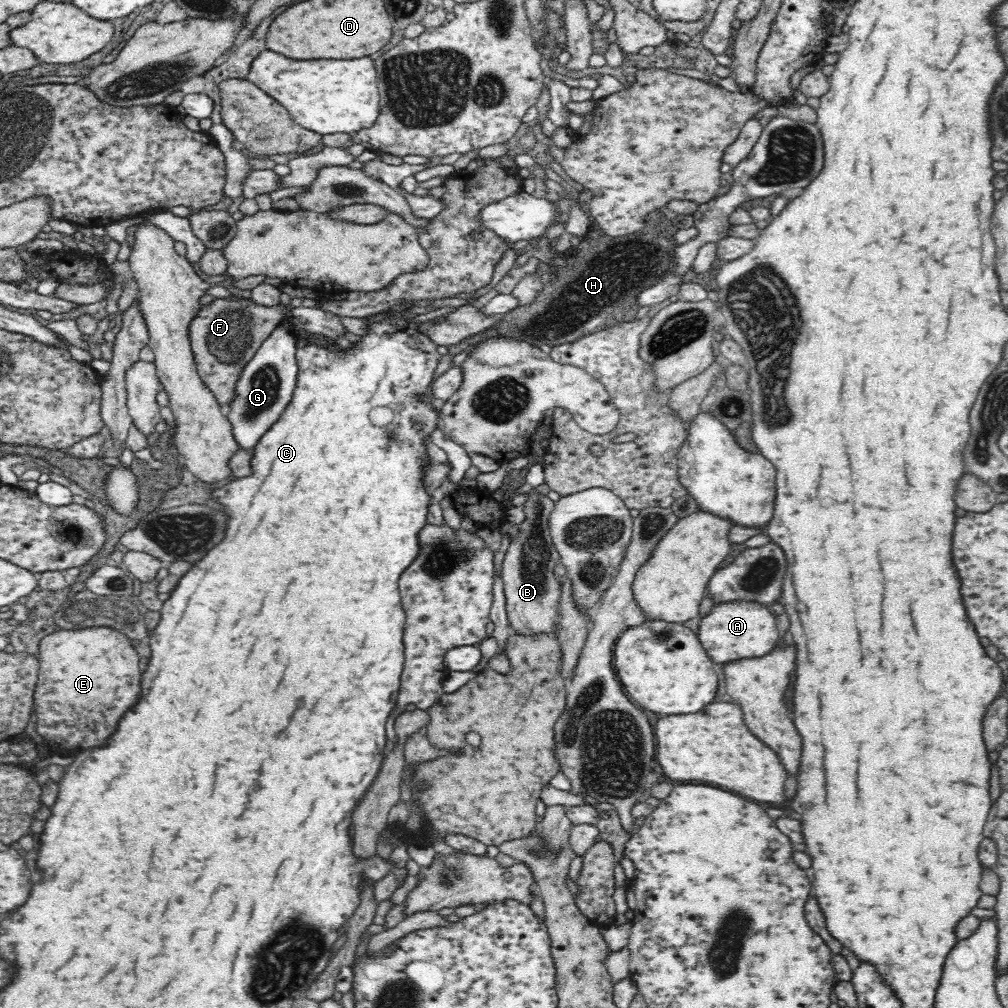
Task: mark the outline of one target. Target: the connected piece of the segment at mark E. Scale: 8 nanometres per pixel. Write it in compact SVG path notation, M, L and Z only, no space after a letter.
M111 627L64 630L44 635L39 644L39 675L34 690L36 732L62 756L102 747L120 718L140 700L140 658L130 640Z

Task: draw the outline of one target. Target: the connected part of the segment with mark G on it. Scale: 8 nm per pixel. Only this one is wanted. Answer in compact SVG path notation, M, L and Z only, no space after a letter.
M289 322L280 323L264 340L256 355L244 366L236 384L236 396L224 410L231 422L231 432L240 448L254 448L291 401L297 383L297 344L298 337L293 334Z

